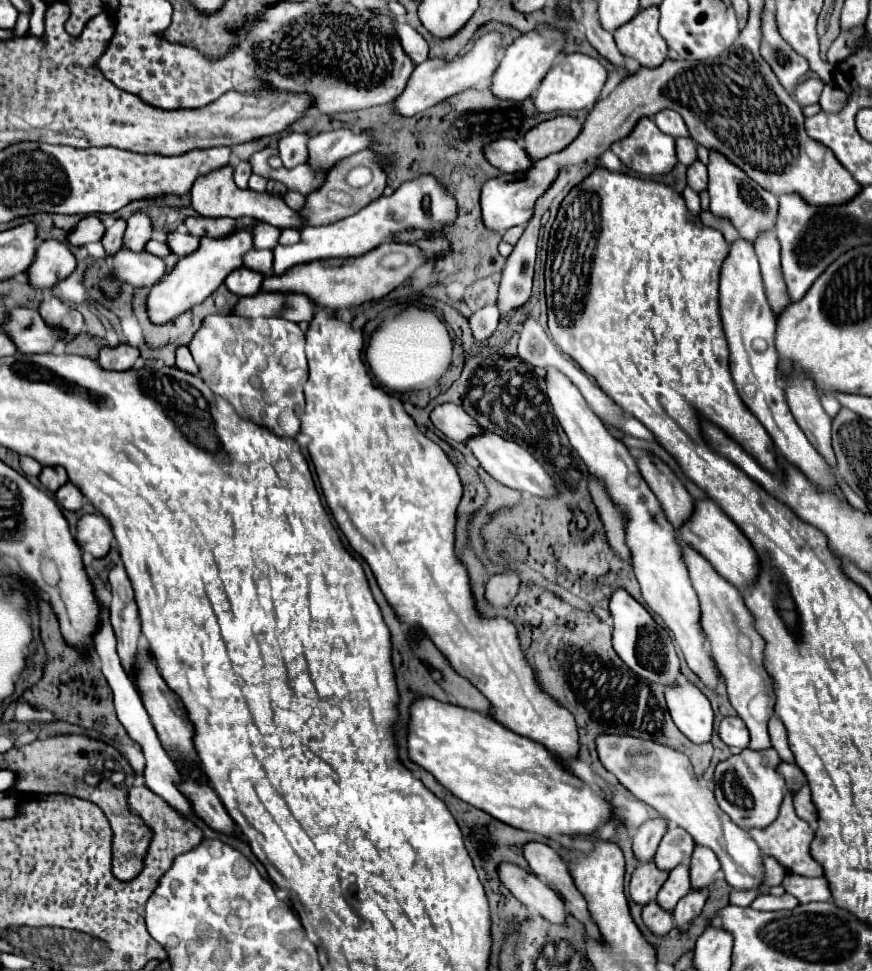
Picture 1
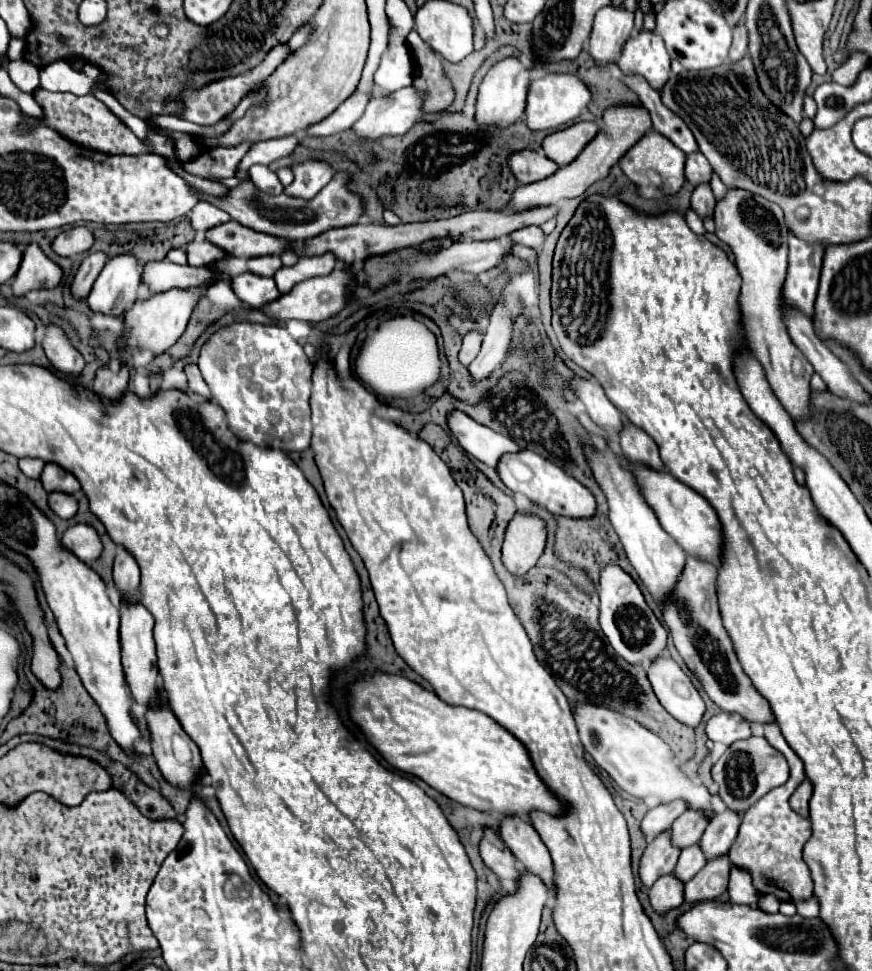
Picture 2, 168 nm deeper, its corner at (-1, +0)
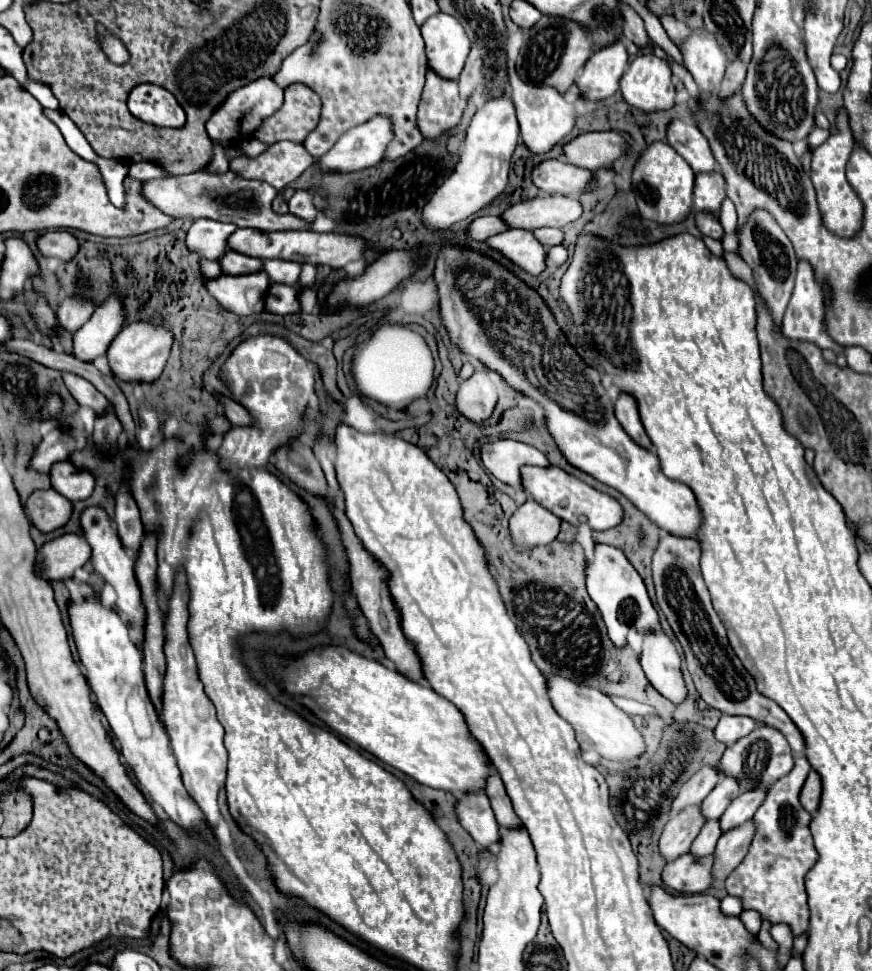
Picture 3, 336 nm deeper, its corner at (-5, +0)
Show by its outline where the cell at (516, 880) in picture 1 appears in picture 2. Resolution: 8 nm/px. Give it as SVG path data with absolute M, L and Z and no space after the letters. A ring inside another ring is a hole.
M486 830L482 842L480 842L480 856L484 864L500 878L500 880L512 880L518 882L522 876L522 870L518 868L518 862L514 854L504 846L504 842L492 834L492 830Z

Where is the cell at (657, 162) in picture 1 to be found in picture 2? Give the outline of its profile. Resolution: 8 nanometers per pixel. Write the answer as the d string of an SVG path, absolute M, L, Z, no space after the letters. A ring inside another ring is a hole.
M656 130L644 134L622 158L620 158L620 168L622 172L638 186L640 196L644 198L660 198L666 194L676 194L682 184L684 184L684 160L686 154L668 142L662 134Z

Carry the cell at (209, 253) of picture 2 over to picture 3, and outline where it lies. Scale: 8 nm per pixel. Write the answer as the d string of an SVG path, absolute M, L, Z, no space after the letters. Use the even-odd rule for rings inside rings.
M228 250L228 254L224 254L224 258L220 260L222 270L226 274L232 276L240 276L240 274L254 274L262 270L262 260L260 258L252 258L252 256L244 256L240 252L232 252Z

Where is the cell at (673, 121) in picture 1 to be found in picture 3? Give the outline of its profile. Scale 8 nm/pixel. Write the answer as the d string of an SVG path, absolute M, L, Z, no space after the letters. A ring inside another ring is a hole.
M672 122L668 126L668 144L678 150L678 154L690 164L696 174L714 172L716 160L712 156L710 144L696 124Z

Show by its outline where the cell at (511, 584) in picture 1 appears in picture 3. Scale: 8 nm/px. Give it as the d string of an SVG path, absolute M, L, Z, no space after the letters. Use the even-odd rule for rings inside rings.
M528 498L510 518L510 534L518 550L532 546L546 546L556 540L560 532L560 518L550 510Z

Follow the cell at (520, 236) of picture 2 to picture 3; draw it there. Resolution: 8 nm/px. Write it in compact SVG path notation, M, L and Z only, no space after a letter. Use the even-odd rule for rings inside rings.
M538 228L538 230L534 230L534 236L540 242L544 242L544 246L548 246L548 248L564 242L564 232L560 228Z

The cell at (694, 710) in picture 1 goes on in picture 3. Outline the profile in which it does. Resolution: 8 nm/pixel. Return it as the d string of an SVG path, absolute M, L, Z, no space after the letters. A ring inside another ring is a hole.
M664 632L644 634L642 670L650 684L670 702L680 704L686 698L686 686L680 672L680 656Z

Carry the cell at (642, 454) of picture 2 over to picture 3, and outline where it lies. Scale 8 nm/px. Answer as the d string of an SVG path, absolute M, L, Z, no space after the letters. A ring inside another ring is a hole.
M622 392L622 394L618 396L616 404L614 404L614 410L616 410L618 422L620 422L622 428L628 432L628 436L630 436L636 444L640 444L640 446L644 446L644 448L650 448L652 442L650 442L650 438L646 436L646 430L644 430L644 426L642 426L642 422L640 422L636 398Z

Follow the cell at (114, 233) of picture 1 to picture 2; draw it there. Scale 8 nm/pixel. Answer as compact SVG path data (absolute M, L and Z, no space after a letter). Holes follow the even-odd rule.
M104 252L90 254L82 260L82 264L80 264L80 268L74 276L74 282L72 282L72 294L76 298L86 298L88 296L96 276L100 274L100 270L104 268L106 262L108 262L108 254L104 254Z

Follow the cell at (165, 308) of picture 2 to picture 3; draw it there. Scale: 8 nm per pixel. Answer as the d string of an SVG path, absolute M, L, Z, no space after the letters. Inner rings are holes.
M148 322L124 326L106 352L108 366L112 374L122 382L154 382L164 370L170 344L172 344L172 334L168 334L168 330L164 330L162 326L154 326Z

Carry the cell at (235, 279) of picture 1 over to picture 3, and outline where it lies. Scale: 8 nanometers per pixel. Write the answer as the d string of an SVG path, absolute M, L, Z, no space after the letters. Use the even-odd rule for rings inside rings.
M272 284L272 290L266 298L266 310L286 316L286 314L298 314L300 312L300 288L298 286L280 286Z

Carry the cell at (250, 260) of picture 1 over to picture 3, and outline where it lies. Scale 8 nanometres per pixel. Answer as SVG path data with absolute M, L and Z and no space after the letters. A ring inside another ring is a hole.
M266 260L264 272L272 278L276 284L288 284L296 286L300 280L302 264L300 262L284 262L284 260Z

